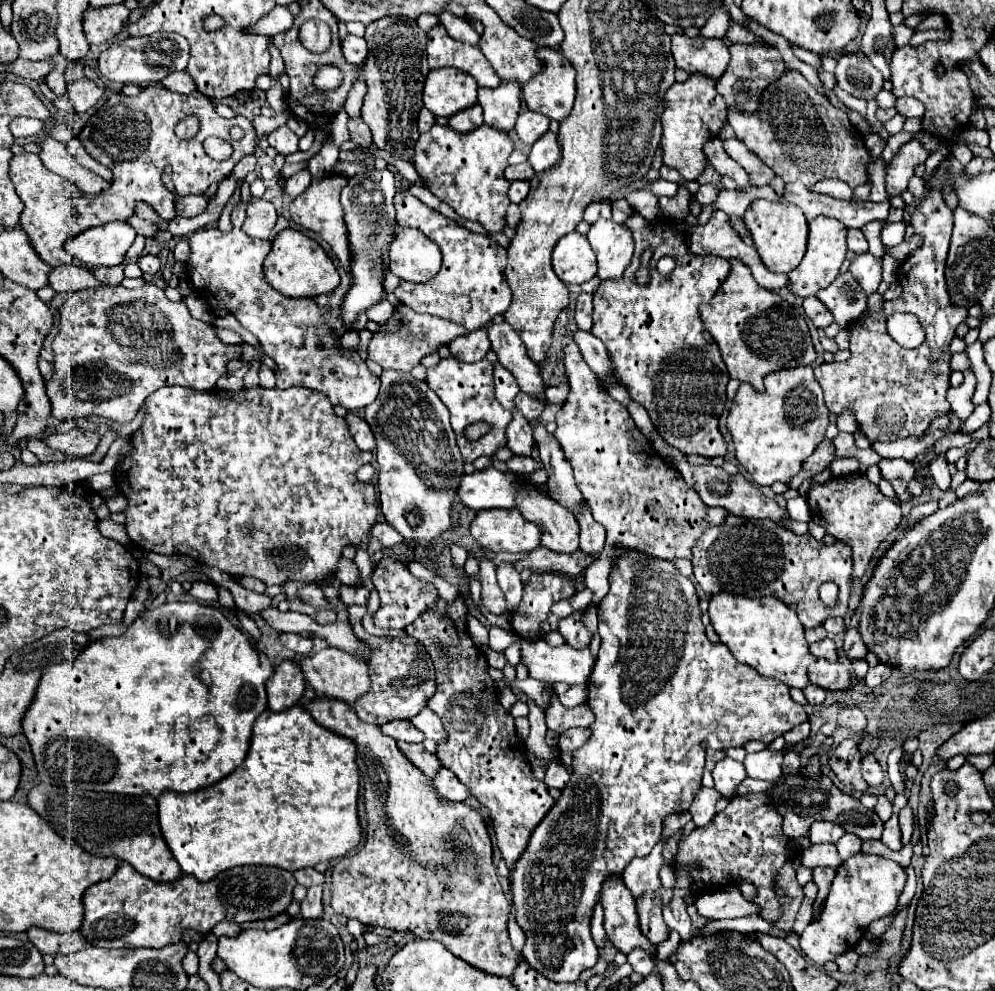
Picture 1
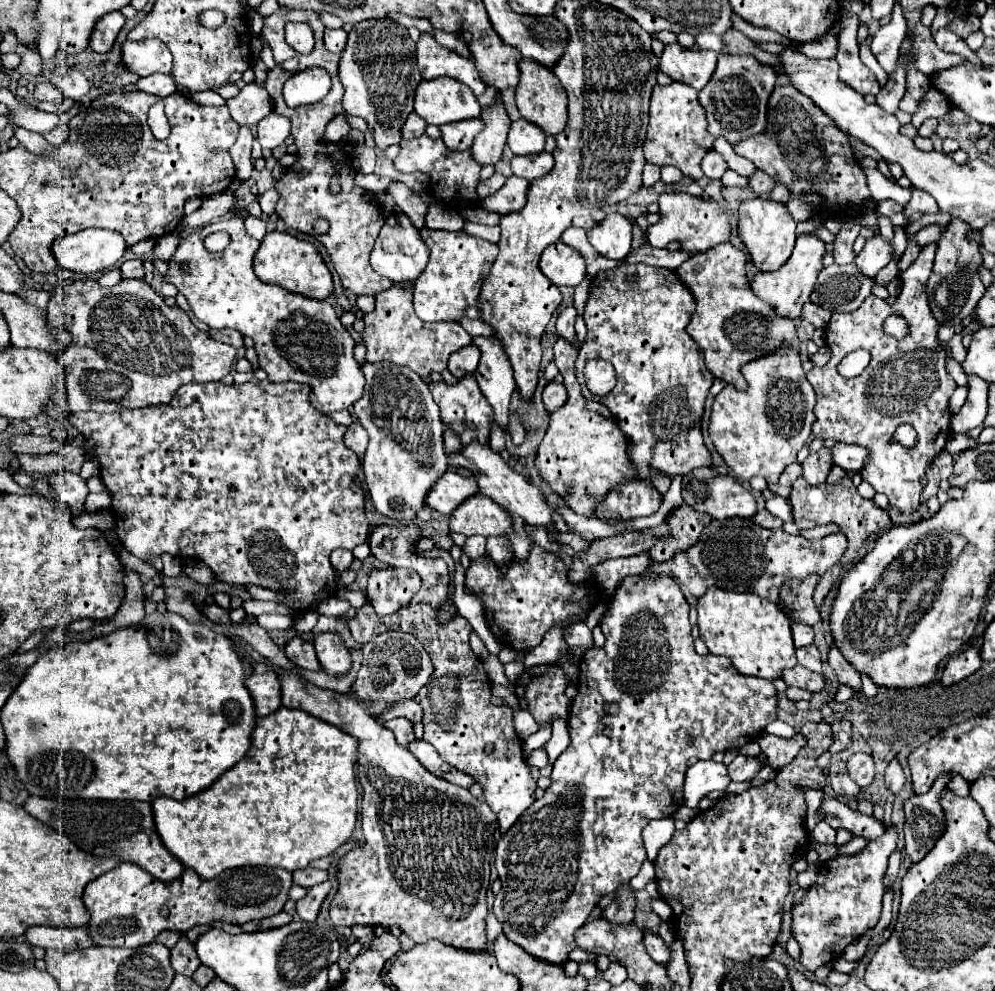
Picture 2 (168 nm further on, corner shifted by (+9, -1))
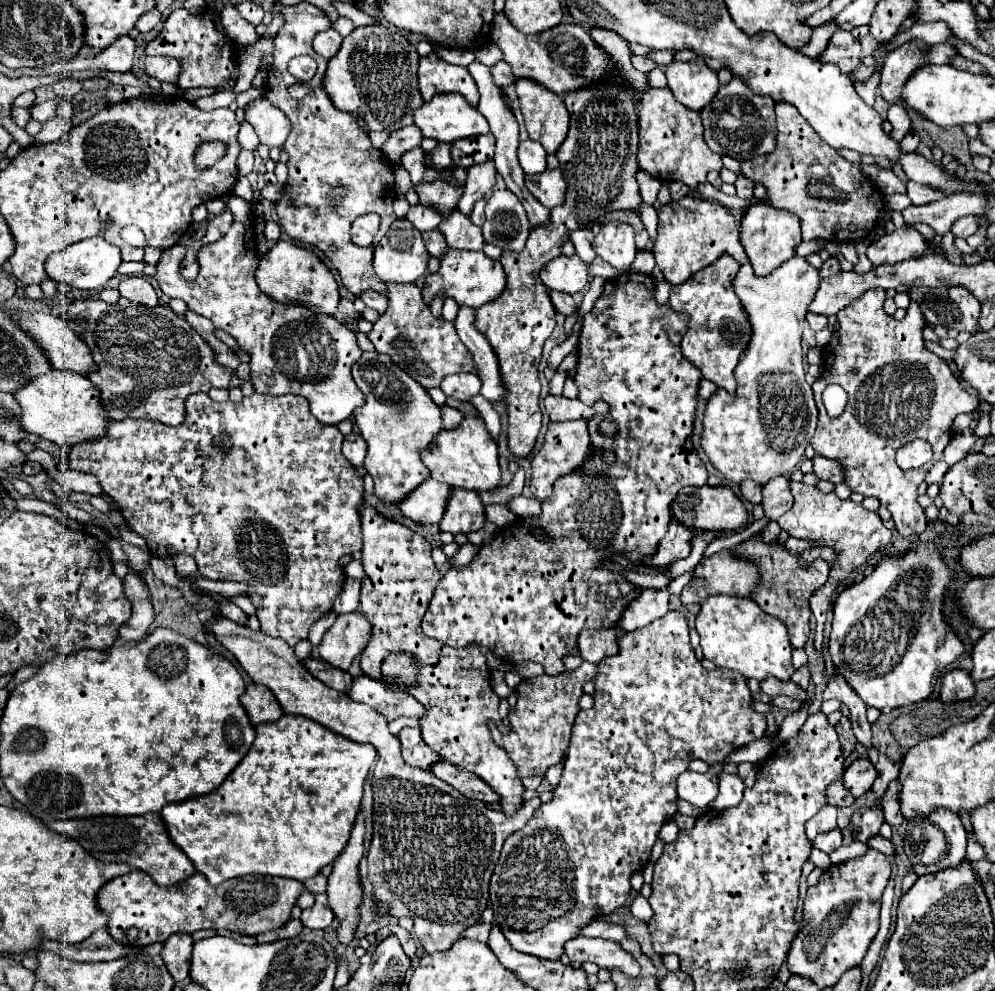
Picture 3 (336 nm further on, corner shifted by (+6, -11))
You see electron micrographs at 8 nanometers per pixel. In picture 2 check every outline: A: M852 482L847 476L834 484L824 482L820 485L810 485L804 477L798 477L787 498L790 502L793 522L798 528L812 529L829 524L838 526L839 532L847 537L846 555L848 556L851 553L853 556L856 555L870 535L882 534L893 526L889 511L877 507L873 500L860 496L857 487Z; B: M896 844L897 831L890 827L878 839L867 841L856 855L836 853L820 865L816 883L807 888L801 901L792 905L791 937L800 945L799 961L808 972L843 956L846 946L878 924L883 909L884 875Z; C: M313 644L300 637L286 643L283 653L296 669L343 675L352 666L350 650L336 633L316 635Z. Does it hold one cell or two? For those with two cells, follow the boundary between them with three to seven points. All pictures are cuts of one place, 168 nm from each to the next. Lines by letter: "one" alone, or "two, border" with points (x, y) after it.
A: one
B: one
C: two, border (313, 643), (315, 655), (323, 671)

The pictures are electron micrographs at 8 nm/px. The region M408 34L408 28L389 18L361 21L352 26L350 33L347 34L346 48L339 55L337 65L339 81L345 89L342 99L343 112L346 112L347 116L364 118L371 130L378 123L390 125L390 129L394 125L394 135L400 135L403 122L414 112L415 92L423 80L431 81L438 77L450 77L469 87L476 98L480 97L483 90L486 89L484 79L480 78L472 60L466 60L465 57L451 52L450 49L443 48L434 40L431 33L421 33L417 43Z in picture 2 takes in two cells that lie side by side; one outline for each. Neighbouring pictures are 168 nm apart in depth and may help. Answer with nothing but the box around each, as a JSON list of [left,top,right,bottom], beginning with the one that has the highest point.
[[337,18,423,135],[416,33,486,98]]

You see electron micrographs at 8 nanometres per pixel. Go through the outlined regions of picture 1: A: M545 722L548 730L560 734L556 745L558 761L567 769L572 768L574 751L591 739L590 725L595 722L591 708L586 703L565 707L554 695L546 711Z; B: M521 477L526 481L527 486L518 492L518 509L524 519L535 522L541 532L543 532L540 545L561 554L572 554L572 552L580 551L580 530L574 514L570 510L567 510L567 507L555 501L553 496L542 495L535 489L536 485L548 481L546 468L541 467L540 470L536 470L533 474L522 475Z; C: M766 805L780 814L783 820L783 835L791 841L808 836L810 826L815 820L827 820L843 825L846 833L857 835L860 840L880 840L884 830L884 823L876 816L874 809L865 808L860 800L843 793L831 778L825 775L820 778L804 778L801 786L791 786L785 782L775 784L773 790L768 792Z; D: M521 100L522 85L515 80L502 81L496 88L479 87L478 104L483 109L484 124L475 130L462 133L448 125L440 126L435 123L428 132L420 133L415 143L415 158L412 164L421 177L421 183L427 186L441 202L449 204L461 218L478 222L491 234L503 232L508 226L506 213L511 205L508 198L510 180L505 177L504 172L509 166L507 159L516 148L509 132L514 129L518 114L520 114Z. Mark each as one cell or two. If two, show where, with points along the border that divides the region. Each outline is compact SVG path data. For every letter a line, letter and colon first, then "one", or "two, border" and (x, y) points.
A: two, border (589, 727), (569, 727), (560, 735)
B: one
C: one
D: two, border (484, 123), (486, 122), (490, 126), (498, 127), (508, 133)

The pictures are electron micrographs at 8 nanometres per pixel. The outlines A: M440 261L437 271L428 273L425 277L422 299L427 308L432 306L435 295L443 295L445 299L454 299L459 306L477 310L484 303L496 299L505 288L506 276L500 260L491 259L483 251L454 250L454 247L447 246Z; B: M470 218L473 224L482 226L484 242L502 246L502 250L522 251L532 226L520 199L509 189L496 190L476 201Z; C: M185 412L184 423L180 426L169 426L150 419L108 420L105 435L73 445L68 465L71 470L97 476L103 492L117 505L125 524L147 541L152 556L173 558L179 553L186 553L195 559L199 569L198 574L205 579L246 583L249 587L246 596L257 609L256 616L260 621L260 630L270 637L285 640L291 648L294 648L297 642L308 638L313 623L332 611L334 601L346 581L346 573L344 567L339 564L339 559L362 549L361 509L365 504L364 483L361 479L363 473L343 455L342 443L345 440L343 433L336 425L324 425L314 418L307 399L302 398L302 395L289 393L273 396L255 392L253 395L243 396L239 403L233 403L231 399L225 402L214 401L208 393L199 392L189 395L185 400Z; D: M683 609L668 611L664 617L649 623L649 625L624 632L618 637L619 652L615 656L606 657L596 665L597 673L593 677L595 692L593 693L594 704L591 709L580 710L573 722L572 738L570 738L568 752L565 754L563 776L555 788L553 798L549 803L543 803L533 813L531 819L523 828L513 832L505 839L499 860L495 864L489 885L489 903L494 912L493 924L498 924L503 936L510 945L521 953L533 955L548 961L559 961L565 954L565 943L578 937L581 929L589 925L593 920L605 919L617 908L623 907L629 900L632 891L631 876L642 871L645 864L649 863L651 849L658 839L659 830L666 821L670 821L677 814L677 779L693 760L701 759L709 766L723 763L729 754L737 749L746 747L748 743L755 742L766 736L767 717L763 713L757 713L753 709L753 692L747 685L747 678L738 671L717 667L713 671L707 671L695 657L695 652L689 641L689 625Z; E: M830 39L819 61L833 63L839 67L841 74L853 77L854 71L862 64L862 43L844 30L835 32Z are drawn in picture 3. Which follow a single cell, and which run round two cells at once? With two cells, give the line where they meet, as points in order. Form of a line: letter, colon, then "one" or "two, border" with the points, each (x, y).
A: one
B: two, border (488, 197), (483, 209), (485, 220), (481, 225)
C: one
D: one
E: one

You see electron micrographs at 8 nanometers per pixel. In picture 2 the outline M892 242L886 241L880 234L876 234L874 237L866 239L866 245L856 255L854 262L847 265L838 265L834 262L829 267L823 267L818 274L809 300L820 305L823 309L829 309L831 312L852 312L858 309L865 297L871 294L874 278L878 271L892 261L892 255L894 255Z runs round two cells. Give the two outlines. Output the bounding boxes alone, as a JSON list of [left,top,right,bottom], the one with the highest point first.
[[854,234,893,278],[809,262,873,312]]

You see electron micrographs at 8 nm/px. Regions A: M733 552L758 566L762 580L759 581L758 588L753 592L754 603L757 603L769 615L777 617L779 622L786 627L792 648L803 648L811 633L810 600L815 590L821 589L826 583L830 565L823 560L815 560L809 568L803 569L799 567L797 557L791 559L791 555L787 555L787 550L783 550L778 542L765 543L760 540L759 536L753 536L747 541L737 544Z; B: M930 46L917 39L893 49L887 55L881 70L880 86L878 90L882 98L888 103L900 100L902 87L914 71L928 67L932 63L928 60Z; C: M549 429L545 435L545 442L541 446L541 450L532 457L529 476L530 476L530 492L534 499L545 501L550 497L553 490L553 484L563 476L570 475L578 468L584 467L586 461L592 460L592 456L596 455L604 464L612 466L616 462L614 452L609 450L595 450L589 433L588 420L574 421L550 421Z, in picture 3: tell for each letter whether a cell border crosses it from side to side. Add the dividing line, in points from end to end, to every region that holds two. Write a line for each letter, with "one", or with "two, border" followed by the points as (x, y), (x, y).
A: one
B: one
C: one

